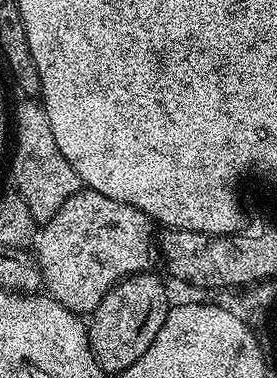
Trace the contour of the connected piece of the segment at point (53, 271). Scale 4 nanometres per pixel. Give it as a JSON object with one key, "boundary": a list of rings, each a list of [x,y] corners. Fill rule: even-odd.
{"boundary":[[[83,187],[78,193],[71,195],[71,199],[67,199],[67,203],[63,203],[63,207],[59,207],[59,211],[52,217],[52,219],[44,222],[44,224],[40,226],[39,232],[35,238],[35,250],[37,249],[37,253],[35,252],[35,260],[38,269],[41,270],[41,280],[43,282],[44,292],[63,307],[67,307],[72,313],[78,315],[92,315],[92,313],[99,307],[103,295],[107,295],[107,291],[111,286],[118,285],[125,277],[130,277],[136,273],[144,273],[154,268],[153,257],[155,261],[159,249],[155,244],[155,233],[153,237],[153,229],[155,230],[154,222],[146,215],[146,213],[139,212],[134,205],[128,205],[122,201],[116,201],[107,195],[99,195],[99,191]]]}

